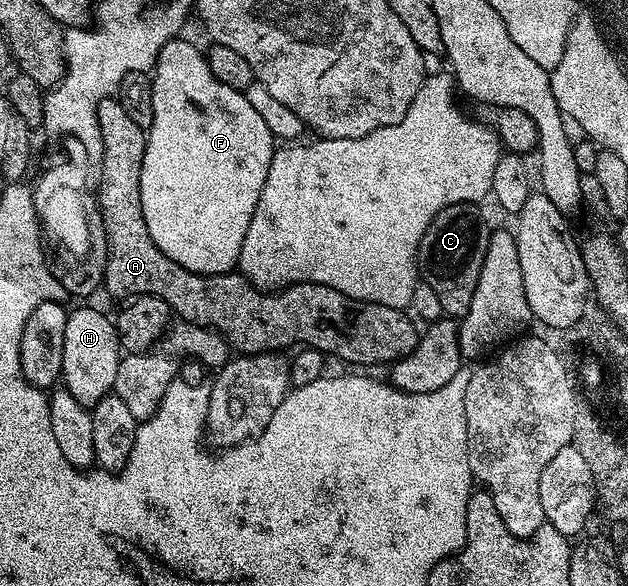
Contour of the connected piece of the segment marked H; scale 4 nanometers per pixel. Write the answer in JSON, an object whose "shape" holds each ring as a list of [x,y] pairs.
{"shape":[[[82,304],[67,313],[64,328],[64,364],[61,381],[80,405],[93,408],[114,389],[116,372],[124,357],[113,319],[100,310]]]}

